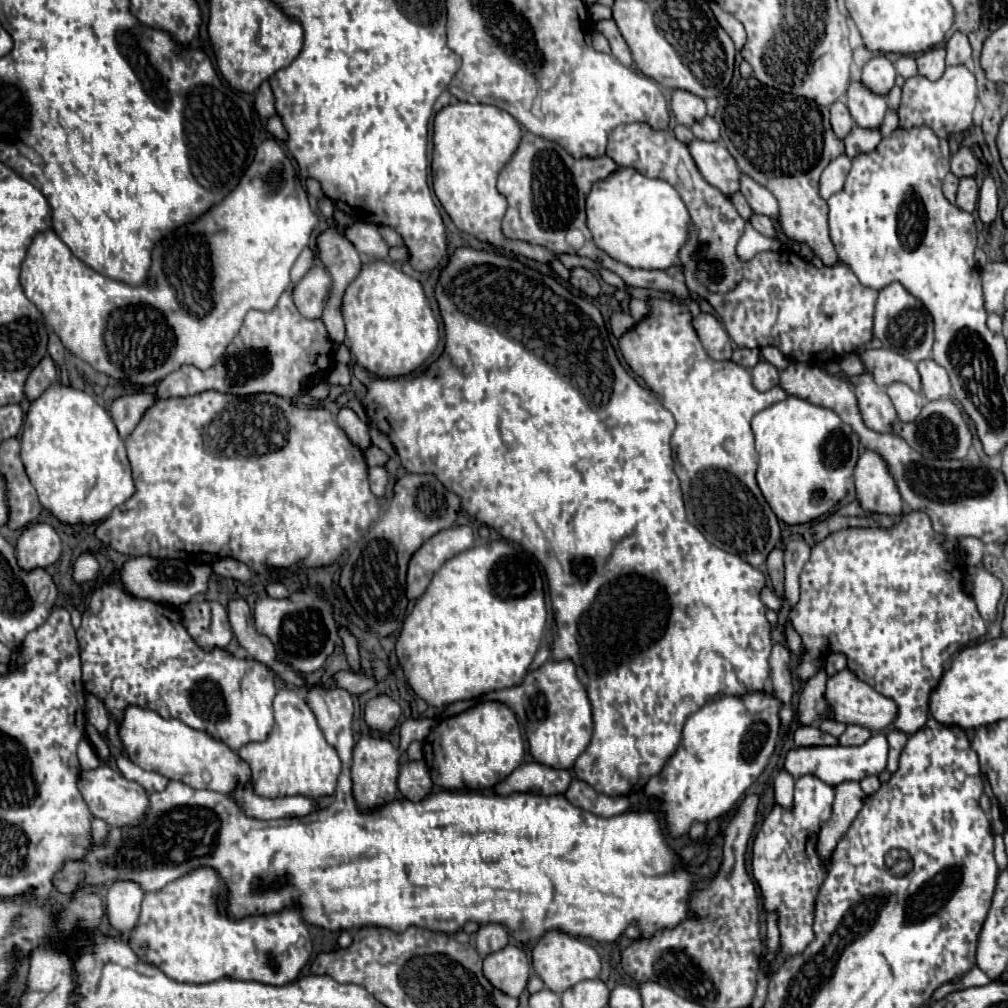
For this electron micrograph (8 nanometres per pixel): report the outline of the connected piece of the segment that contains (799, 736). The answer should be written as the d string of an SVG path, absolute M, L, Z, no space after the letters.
M798 726L794 732L794 742L796 746L834 746L838 744L838 738L822 732L818 726Z

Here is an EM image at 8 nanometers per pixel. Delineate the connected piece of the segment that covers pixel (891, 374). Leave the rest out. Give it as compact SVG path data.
M872 348L866 350L860 360L872 372L876 384L888 386L892 382L904 382L914 392L920 392L920 374L916 370L916 364L908 358L886 348Z

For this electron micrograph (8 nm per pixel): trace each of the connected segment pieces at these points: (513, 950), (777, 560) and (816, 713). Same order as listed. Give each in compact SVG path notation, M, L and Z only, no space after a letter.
M506 946L484 958L484 976L500 992L518 998L526 988L530 976L530 962L522 948Z
M774 548L768 554L766 568L768 568L768 576L772 582L774 594L782 598L784 596L784 550L782 548Z
M820 668L804 686L802 700L800 700L800 722L814 724L826 712L824 702L824 684L826 684L826 670Z

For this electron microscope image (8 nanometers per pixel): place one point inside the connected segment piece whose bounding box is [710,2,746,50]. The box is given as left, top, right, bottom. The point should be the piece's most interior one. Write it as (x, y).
(727, 21)

